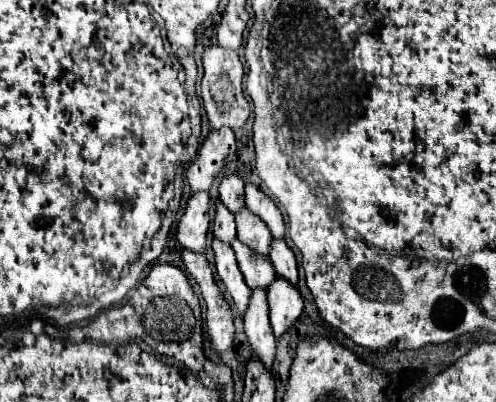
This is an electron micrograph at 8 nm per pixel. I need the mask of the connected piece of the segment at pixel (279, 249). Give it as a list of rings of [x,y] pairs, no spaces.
[[[272,239],[272,249],[270,249],[270,259],[274,263],[274,269],[278,275],[286,277],[290,283],[298,281],[298,271],[296,271],[296,257],[294,251],[286,245],[286,241],[274,241]]]

